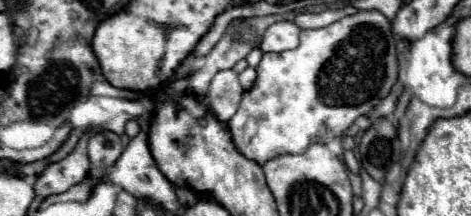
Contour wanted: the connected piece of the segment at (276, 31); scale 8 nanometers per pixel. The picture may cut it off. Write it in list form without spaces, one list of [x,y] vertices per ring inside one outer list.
[[[280,21],[270,25],[264,31],[260,49],[264,53],[268,51],[288,51],[298,47],[298,35],[300,35],[300,27],[296,27],[292,21]]]

